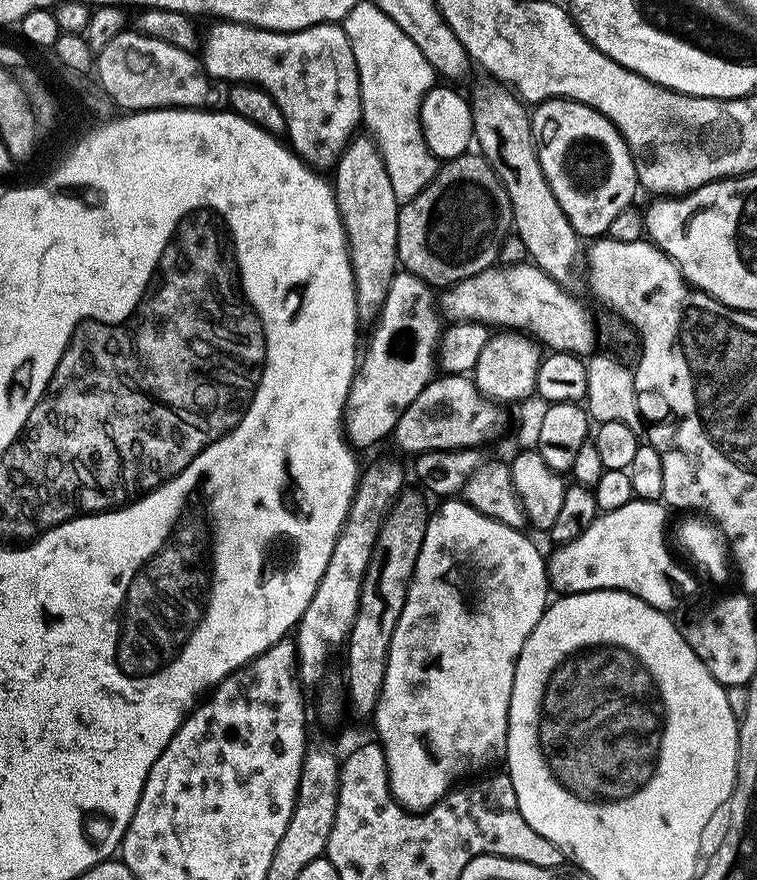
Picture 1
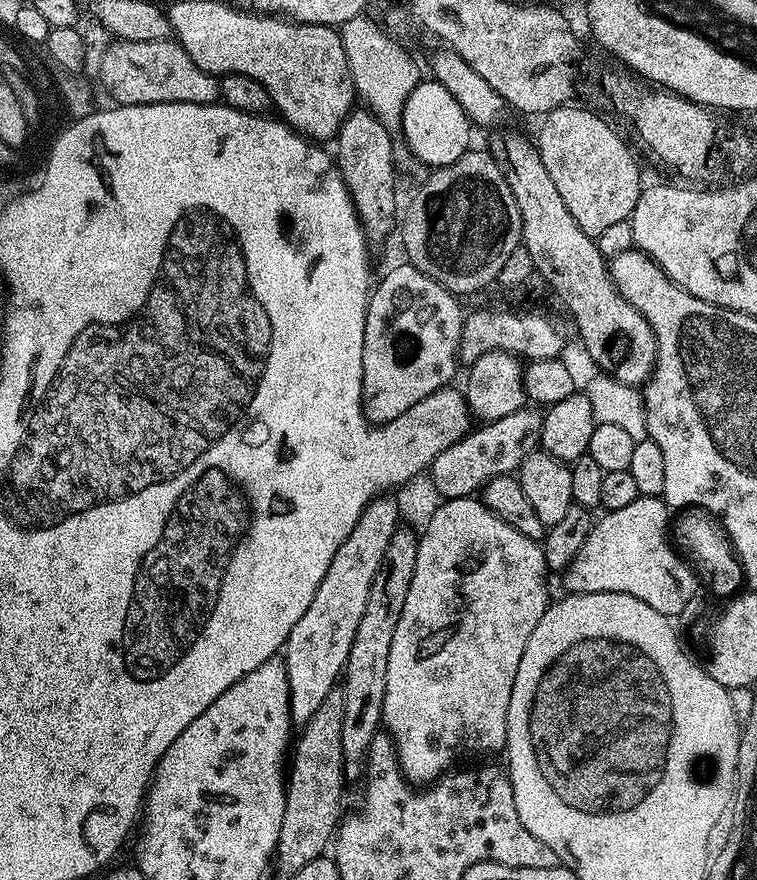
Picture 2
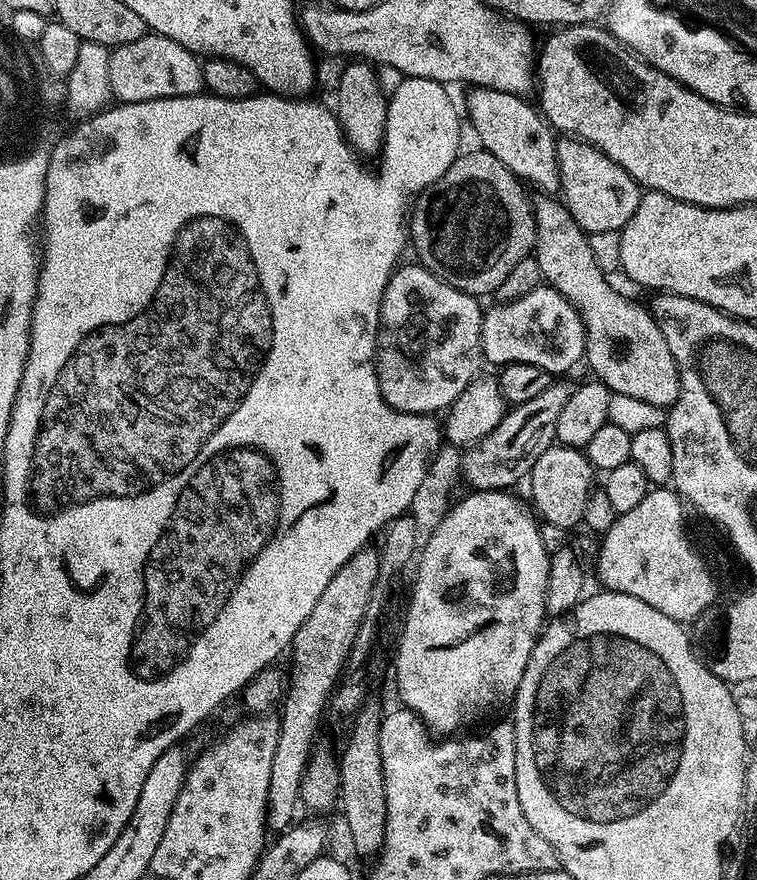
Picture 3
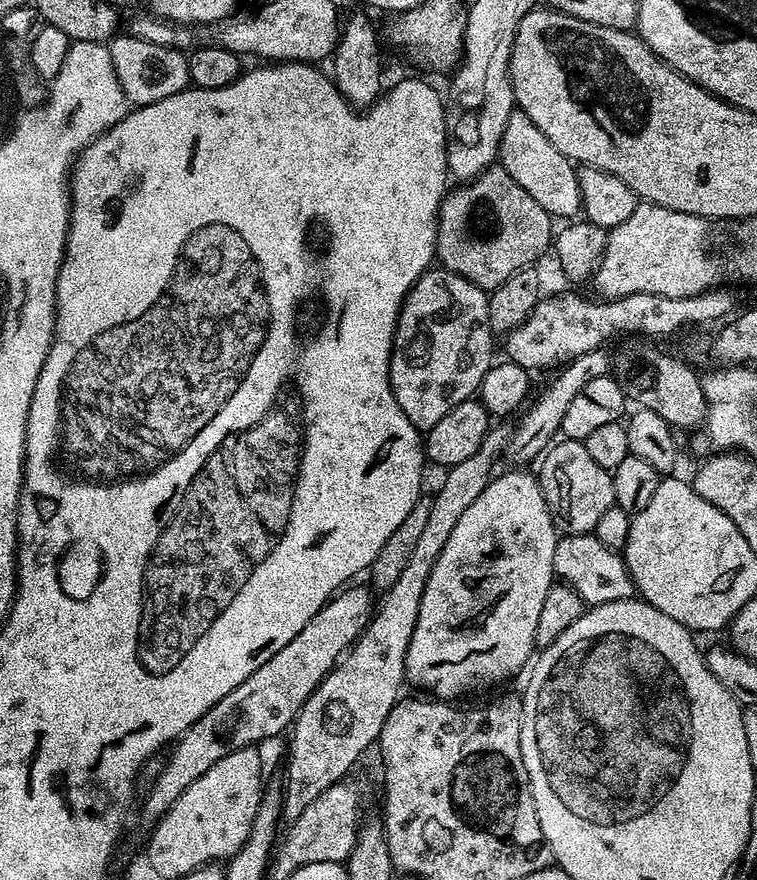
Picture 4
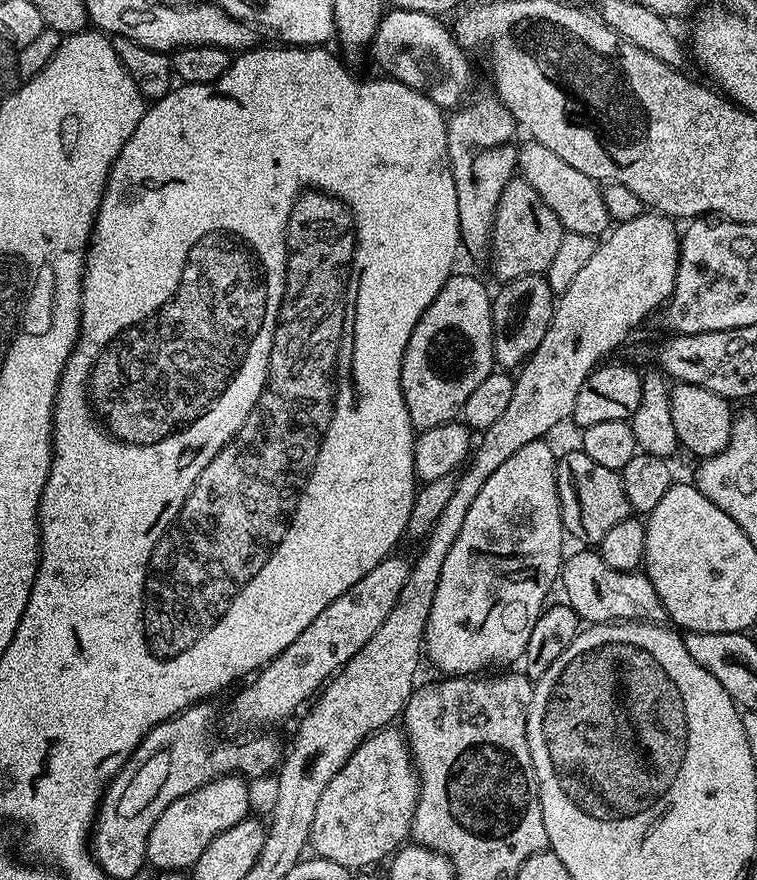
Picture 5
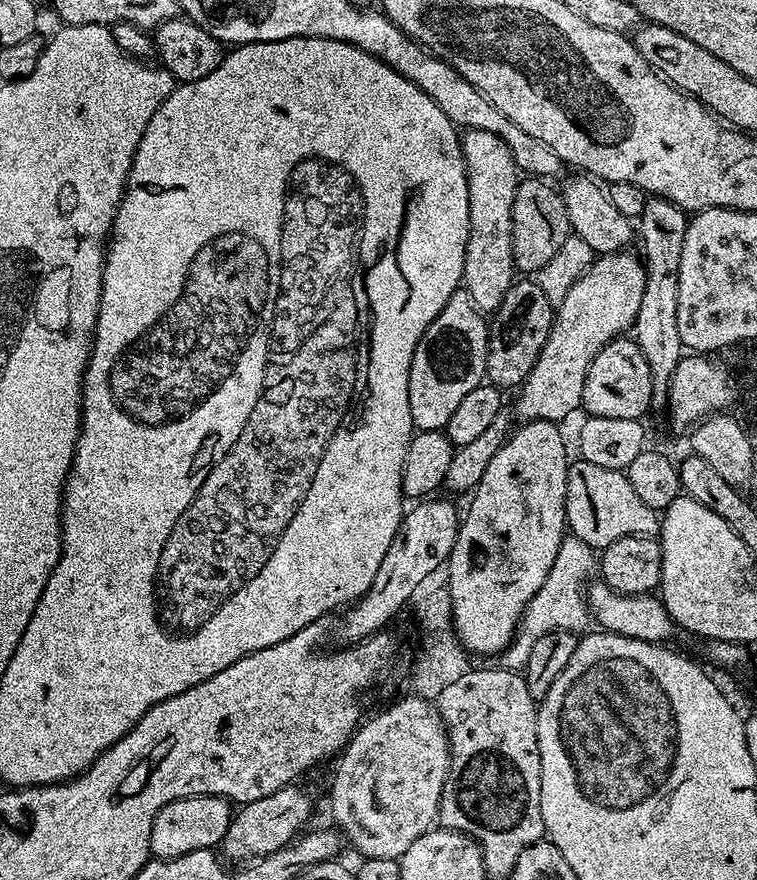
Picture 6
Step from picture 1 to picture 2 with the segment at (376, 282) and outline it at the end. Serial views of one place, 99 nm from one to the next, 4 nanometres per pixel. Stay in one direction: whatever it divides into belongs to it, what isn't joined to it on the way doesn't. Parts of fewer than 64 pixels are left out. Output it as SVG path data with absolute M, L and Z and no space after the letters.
M360 106L348 113L334 137L334 167L348 188L365 237L372 242L384 240L394 232L392 215L396 212L396 158L392 154L392 140L388 135L389 128L368 108Z

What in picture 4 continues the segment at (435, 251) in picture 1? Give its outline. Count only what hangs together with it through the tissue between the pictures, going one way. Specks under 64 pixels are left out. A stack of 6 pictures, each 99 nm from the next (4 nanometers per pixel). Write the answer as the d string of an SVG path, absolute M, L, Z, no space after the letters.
M493 166L481 176L453 187L440 203L440 215L436 217L435 259L448 271L474 282L474 286L493 290L521 269L535 265L535 260L547 248L549 251L554 240L552 224L554 218L549 212L542 210L542 206L538 206L538 202L534 202L534 198L530 198L504 168Z

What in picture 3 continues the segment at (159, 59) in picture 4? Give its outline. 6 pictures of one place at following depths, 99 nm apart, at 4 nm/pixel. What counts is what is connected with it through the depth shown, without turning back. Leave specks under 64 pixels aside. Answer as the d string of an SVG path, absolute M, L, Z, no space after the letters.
M149 34L138 38L138 42L126 42L126 46L111 49L108 58L112 95L122 104L194 96L204 88L201 57L165 36Z

